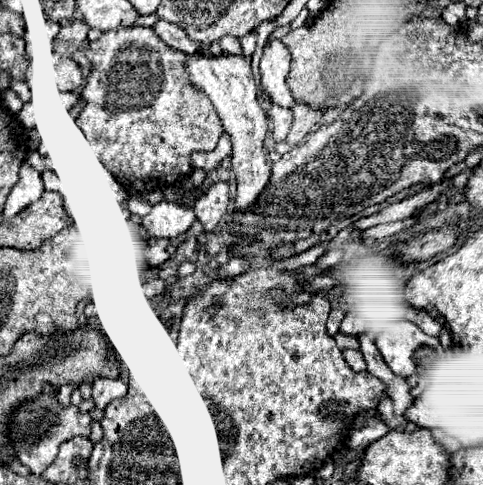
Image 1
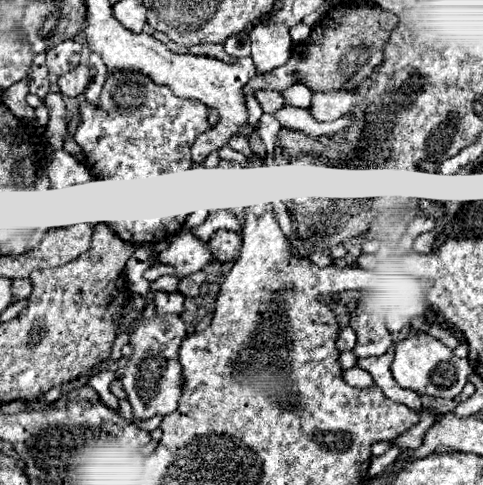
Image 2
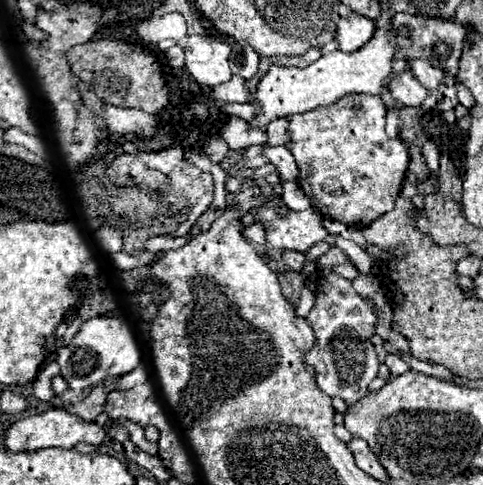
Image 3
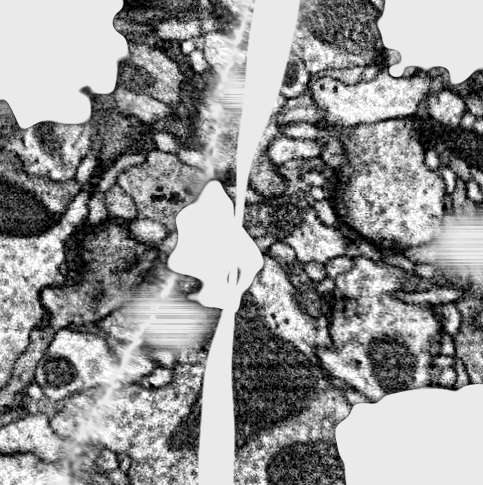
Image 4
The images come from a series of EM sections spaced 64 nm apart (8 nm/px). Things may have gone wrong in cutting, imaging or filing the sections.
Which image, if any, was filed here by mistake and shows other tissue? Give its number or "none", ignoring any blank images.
none

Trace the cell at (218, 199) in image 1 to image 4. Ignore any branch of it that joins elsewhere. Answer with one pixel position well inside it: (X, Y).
(279, 250)

